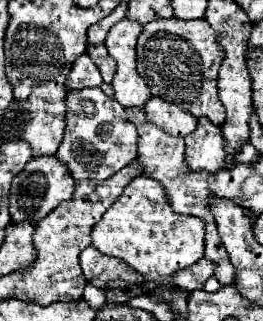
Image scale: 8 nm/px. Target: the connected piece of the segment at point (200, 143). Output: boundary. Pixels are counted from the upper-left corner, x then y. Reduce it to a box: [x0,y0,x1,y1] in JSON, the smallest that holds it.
[185,117,227,173]

